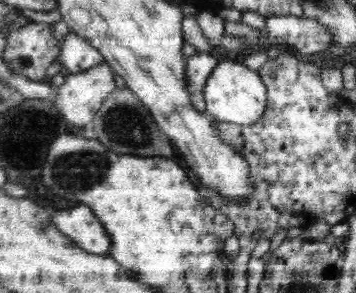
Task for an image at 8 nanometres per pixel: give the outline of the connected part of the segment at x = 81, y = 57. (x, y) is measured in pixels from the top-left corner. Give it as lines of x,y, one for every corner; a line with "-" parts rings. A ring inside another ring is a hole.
72,32
60,44
58,60
69,74
81,73
105,61
104,56
87,39

